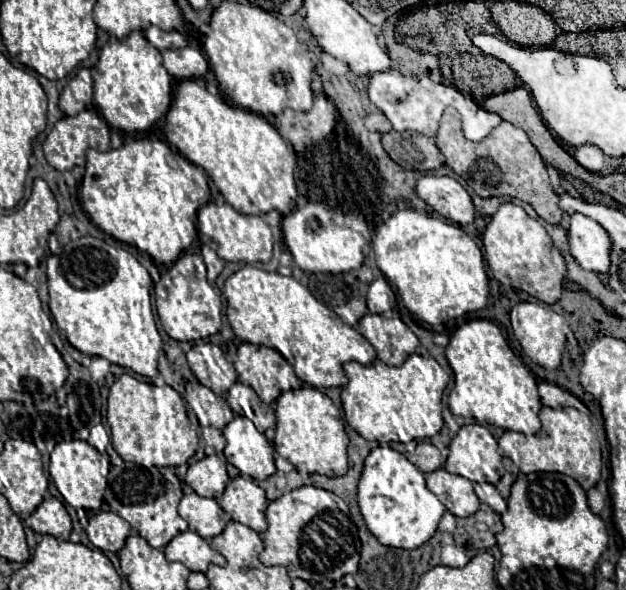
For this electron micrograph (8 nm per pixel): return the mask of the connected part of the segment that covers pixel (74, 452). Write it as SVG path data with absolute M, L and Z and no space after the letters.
M71 440L61 442L53 448L50 455L49 473L57 490L61 492L63 500L71 504L75 510L99 510L103 502L103 494L107 488L107 474L109 474L109 460L97 452L85 440Z

